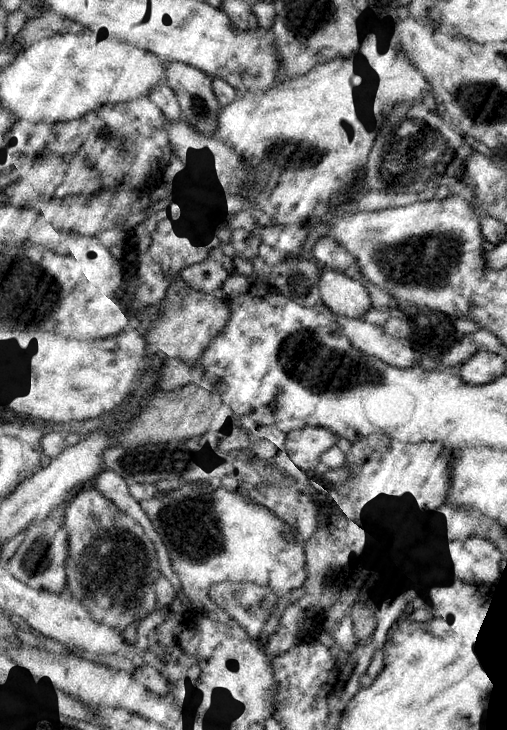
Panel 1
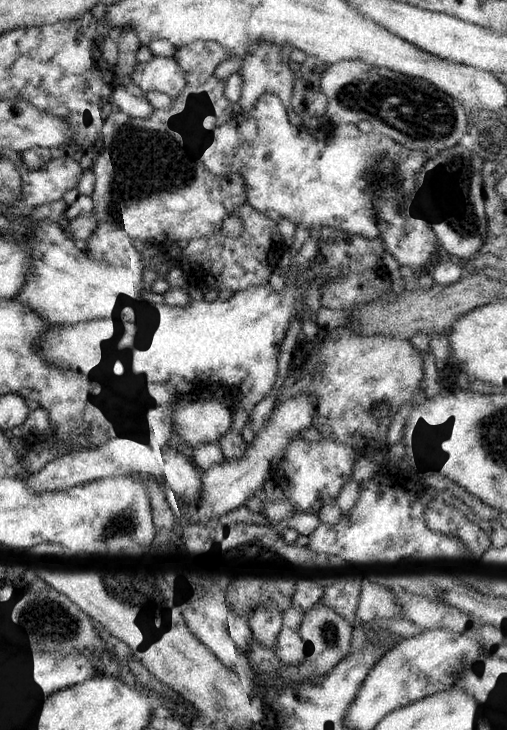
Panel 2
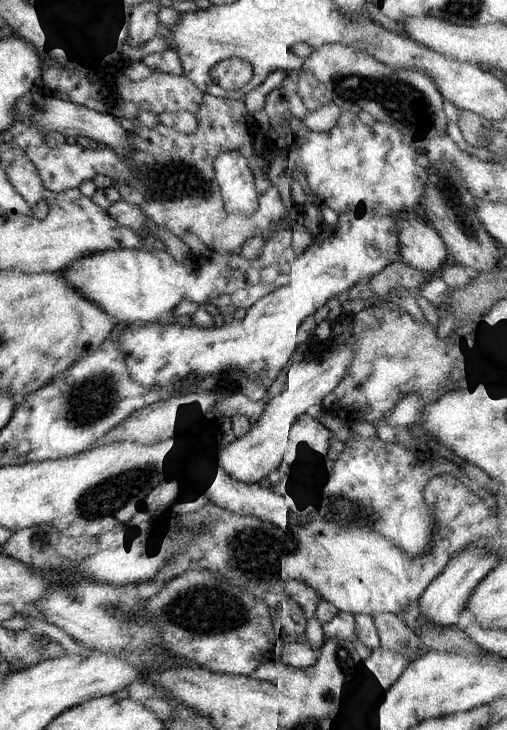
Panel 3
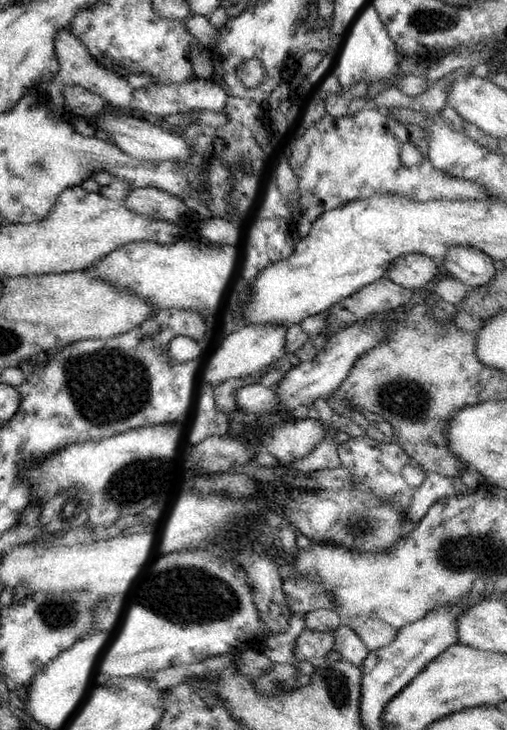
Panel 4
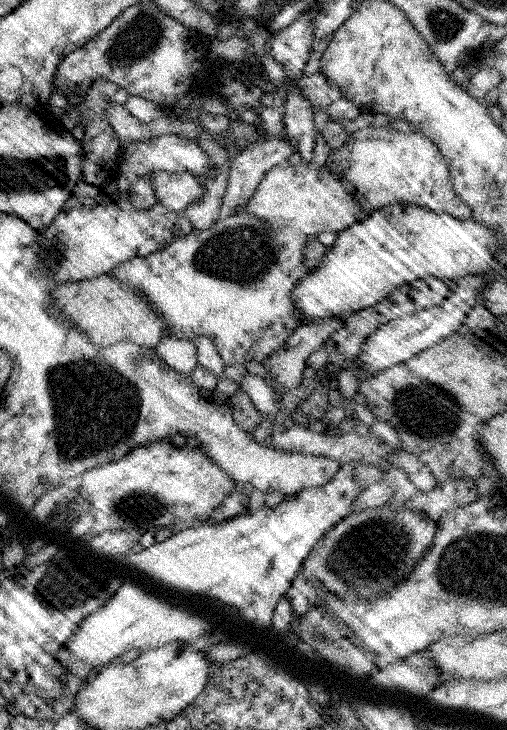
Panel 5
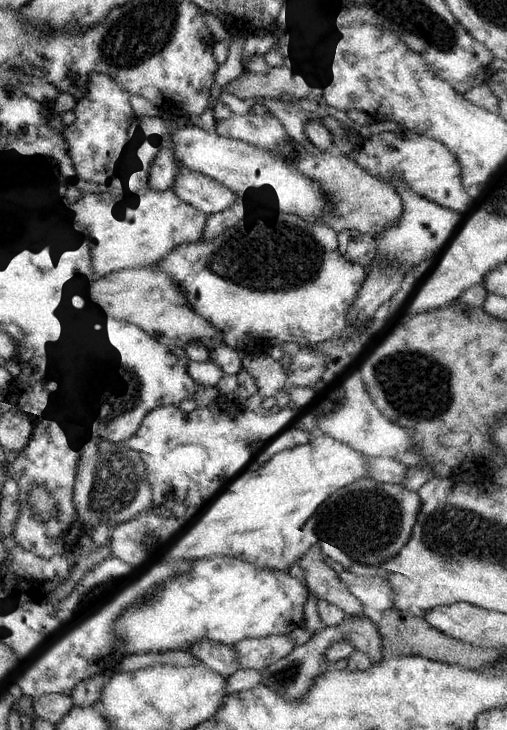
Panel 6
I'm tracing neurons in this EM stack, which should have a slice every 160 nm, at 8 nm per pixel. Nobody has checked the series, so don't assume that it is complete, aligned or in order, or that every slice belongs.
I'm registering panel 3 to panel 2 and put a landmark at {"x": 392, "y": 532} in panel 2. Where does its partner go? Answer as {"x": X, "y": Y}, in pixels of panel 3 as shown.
{"x": 391, "y": 506}

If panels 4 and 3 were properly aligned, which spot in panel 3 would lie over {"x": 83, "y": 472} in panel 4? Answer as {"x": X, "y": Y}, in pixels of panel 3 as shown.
{"x": 60, "y": 492}

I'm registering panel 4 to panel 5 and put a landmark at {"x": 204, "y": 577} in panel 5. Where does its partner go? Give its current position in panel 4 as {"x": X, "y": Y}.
{"x": 193, "y": 535}

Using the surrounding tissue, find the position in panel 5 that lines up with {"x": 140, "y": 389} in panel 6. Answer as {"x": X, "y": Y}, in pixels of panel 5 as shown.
{"x": 133, "y": 412}

